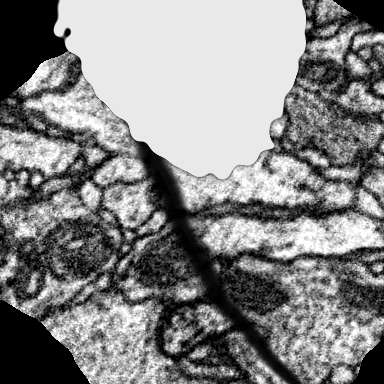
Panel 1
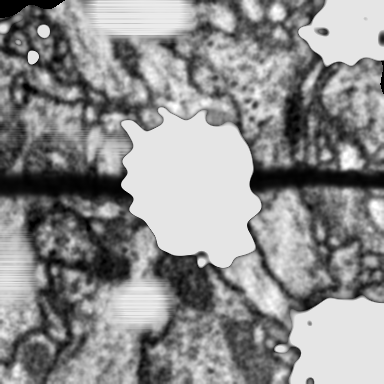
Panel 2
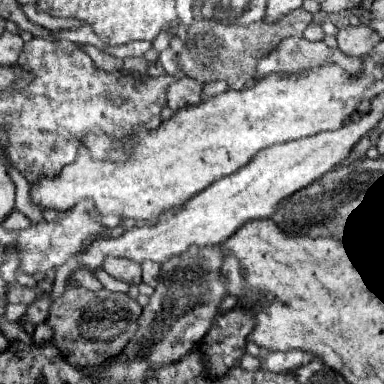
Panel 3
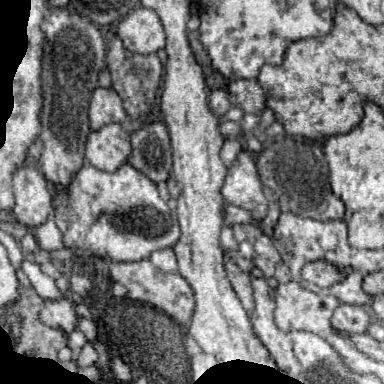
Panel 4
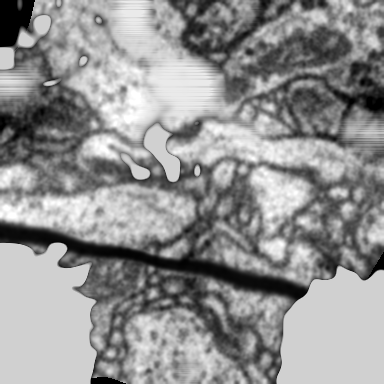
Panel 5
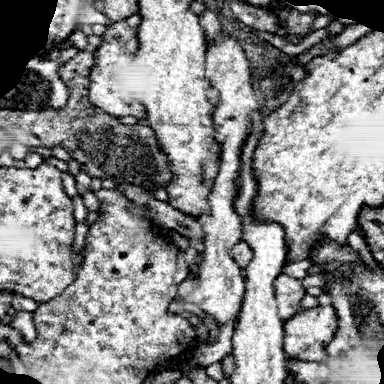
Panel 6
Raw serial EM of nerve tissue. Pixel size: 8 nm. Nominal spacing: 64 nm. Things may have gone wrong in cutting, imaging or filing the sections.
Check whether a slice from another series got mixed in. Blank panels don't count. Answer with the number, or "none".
4

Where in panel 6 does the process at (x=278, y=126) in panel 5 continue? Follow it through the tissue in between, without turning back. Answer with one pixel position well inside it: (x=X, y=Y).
(x=289, y=290)

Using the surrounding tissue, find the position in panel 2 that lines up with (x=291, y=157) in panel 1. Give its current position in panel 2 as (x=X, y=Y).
(x=295, y=200)

